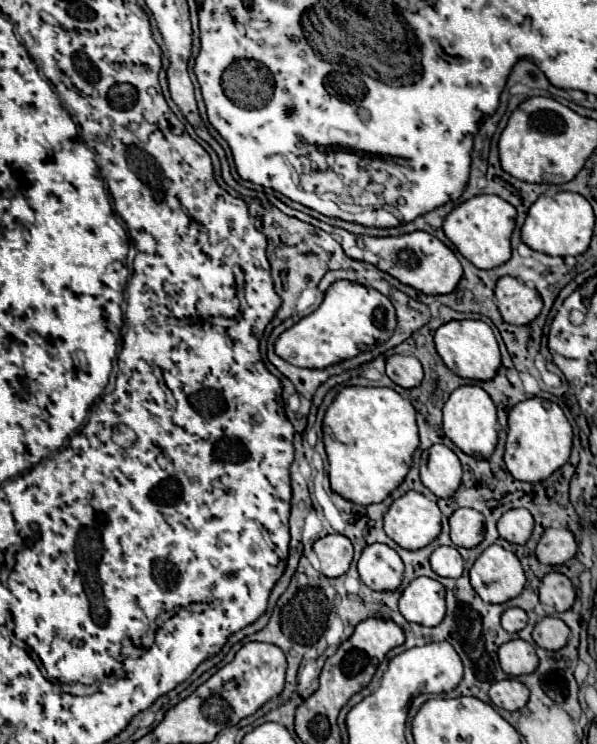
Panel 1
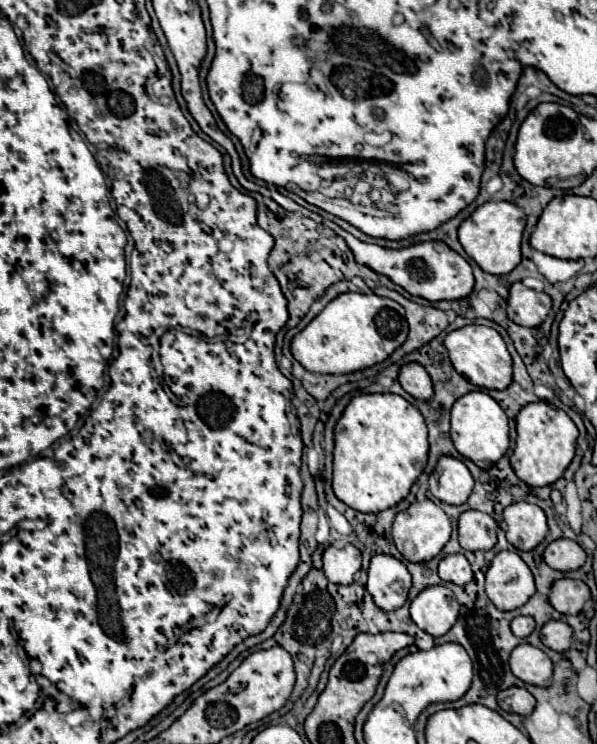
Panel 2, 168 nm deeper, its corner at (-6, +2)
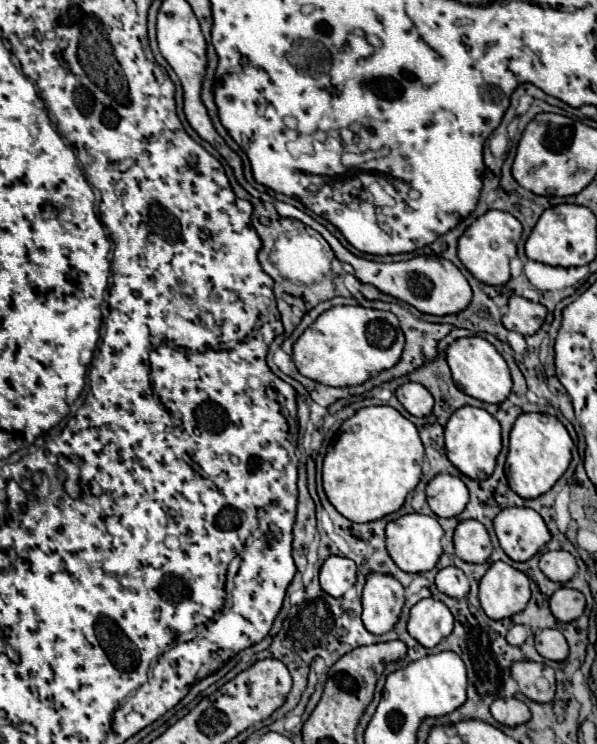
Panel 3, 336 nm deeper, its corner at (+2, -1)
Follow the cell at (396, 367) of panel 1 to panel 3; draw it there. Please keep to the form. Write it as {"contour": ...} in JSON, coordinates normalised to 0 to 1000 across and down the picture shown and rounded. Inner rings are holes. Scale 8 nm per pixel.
{"contour":[[[680,513],[673,516],[667,524],[663,524],[663,535],[670,538],[670,543],[690,556],[690,559],[700,559],[700,562],[710,562],[724,554],[724,546],[727,546],[727,538],[724,538],[724,530],[707,519],[707,516],[697,516],[697,513]]]}

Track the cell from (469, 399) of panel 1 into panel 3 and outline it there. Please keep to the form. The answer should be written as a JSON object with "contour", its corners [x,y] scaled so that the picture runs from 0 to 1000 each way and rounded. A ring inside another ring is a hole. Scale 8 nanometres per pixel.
{"contour":[[[777,546],[767,548],[747,575],[744,575],[744,591],[747,591],[747,608],[754,621],[784,642],[794,645],[811,645],[824,637],[827,626],[831,626],[831,616],[841,605],[841,594],[838,594],[838,570],[827,559],[821,559],[811,548],[801,546]]]}

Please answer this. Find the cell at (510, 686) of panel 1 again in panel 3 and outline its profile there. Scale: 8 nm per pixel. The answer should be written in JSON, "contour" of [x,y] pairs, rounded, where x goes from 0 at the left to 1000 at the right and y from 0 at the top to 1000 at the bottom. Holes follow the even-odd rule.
{"contour":[[[864,938],[827,941],[821,949],[821,957],[831,970],[848,973],[848,976],[868,976],[868,973],[878,973],[888,968],[884,949]]]}

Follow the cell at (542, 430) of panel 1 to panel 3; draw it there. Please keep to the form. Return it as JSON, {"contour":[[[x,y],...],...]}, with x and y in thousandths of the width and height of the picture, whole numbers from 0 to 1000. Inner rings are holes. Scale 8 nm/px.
{"contour":[[[881,554],[868,559],[854,581],[851,602],[851,651],[874,669],[901,669],[905,664],[918,661],[931,651],[931,645],[948,634],[958,616],[958,589],[948,573],[931,559],[908,554]]]}

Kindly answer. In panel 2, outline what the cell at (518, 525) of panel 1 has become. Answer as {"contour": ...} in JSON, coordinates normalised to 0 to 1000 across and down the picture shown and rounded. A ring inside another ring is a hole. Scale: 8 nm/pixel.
{"contour":[[[858,676],[844,684],[844,700],[851,706],[848,724],[871,741],[891,741],[918,716],[915,692],[901,679]]]}

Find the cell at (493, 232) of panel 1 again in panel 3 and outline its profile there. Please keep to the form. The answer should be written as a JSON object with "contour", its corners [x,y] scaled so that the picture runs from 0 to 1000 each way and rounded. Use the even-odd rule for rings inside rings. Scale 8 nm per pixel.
{"contour":[[[817,282],[801,290],[767,323],[767,347],[784,360],[784,366],[821,384],[848,382],[854,374],[854,349],[864,347],[864,325],[874,315],[874,301],[851,285]]]}

